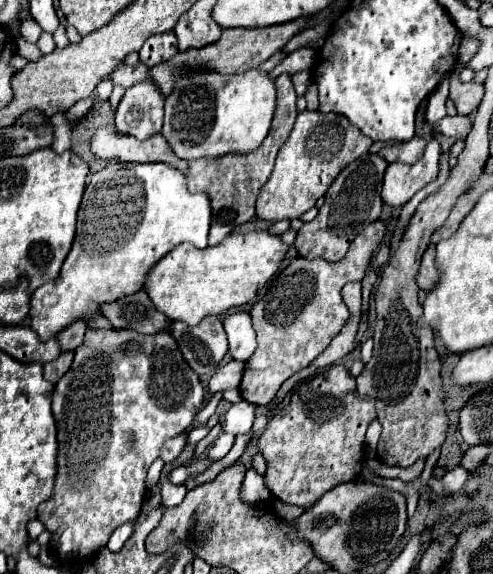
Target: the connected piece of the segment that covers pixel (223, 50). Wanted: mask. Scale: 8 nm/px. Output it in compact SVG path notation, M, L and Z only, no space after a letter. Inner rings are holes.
M309 17L303 19L295 19L289 23L281 23L281 25L271 25L271 27L259 27L259 29L245 29L245 27L237 27L237 29L223 29L219 41L201 47L201 49L189 49L185 53L177 53L177 57L173 57L173 61L165 63L165 65L155 65L149 75L159 81L159 87L165 93L169 93L169 89L173 89L173 65L209 65L209 69L221 69L221 73L241 73L241 69L253 69L259 67L261 63L265 63L271 55L275 55L277 51L281 51L285 47L285 43L295 37L303 27L307 27Z

